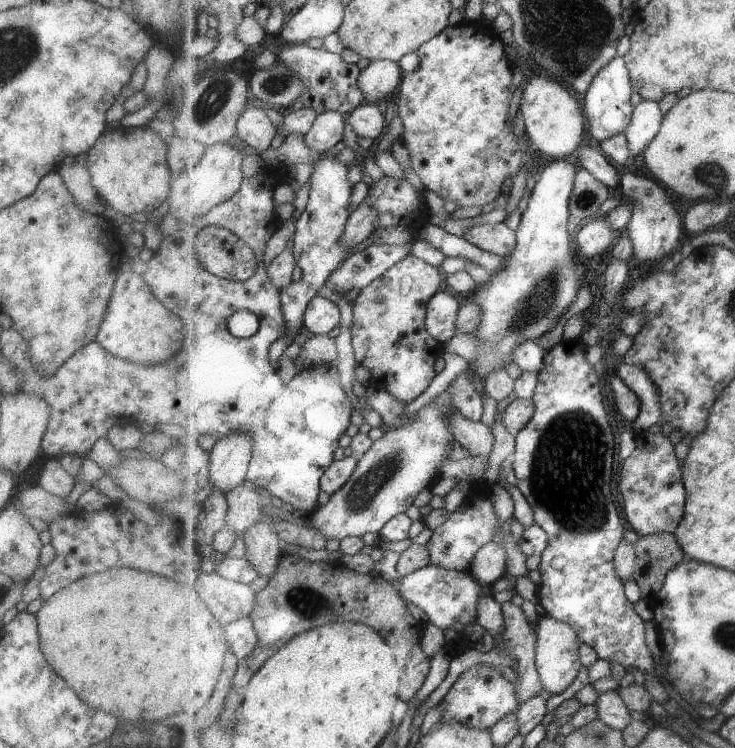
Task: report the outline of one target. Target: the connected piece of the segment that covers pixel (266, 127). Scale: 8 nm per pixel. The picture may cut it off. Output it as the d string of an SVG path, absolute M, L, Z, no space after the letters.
M248 106L239 117L237 137L248 145L263 152L275 140L277 128L269 120L263 108Z

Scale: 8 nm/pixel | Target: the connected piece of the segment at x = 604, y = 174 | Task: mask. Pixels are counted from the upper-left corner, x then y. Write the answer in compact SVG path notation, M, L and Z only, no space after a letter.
M584 146L583 148L579 148L577 154L579 167L592 172L612 190L621 189L623 174L620 175L615 170L615 166L609 162L609 158L607 158L607 155L600 148L595 150L595 147Z

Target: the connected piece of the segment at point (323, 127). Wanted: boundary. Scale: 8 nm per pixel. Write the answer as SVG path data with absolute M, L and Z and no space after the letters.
M335 110L319 115L313 128L305 135L305 142L312 151L332 152L341 146L347 117Z

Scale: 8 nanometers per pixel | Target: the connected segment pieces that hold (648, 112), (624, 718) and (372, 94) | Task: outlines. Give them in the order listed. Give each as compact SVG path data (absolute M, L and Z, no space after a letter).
M643 99L634 108L631 124L625 132L629 141L629 156L643 156L651 141L659 134L665 115L659 102L652 100Z
M616 689L602 692L595 706L599 710L599 719L615 730L622 732L633 720L628 704L625 704L624 697Z
M389 59L372 61L359 76L359 86L365 92L366 102L382 104L385 96L395 92L403 76L403 68L395 61Z

